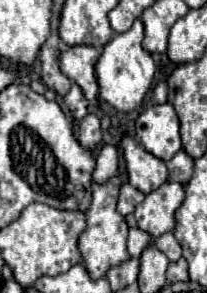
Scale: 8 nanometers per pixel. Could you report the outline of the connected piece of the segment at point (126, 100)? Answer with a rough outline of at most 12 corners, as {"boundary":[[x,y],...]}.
{"boundary":[[143,22],[115,34],[95,64],[99,100],[135,110],[153,84]]}

